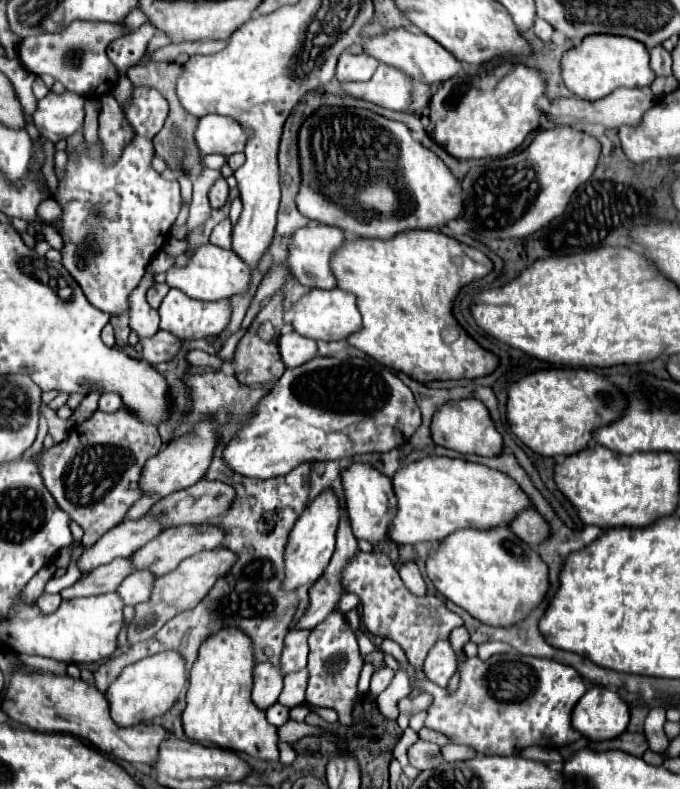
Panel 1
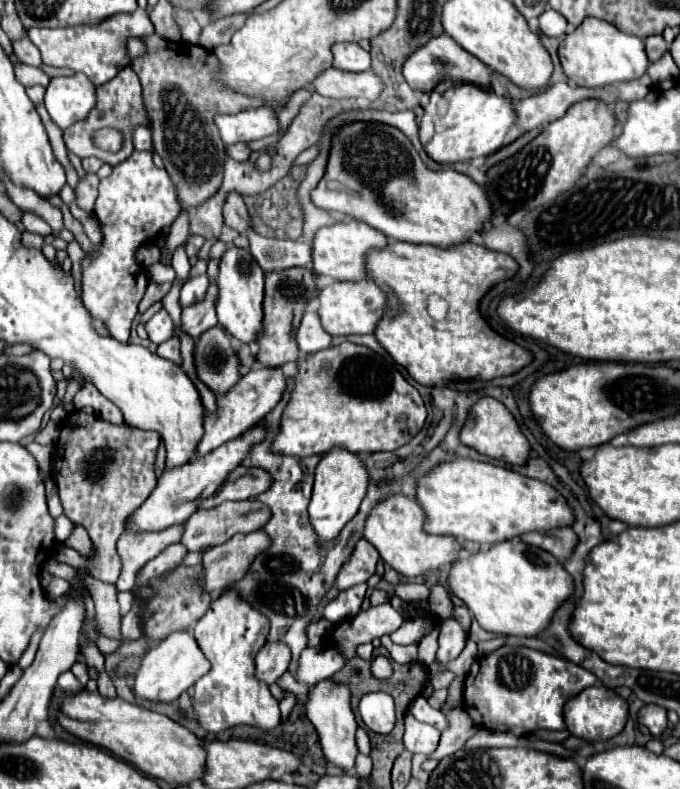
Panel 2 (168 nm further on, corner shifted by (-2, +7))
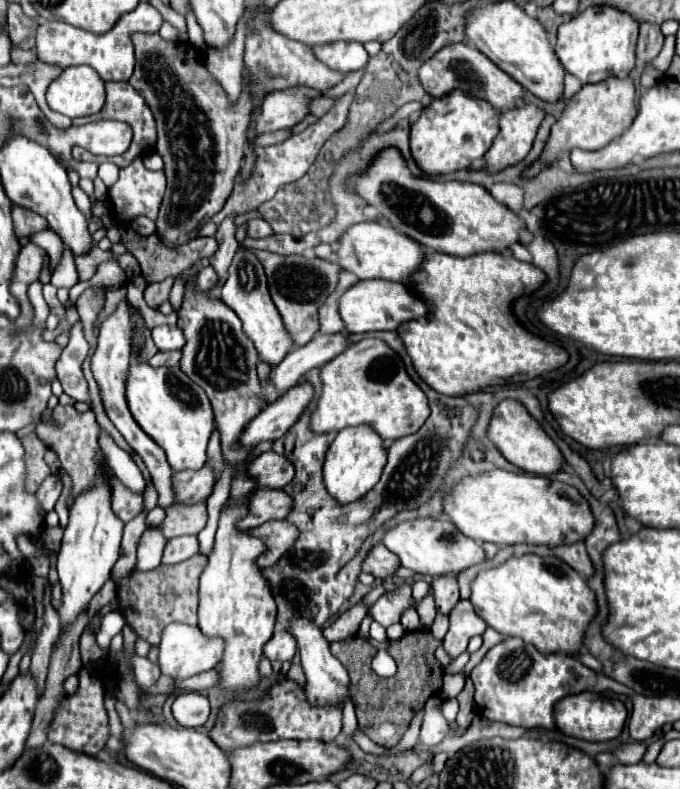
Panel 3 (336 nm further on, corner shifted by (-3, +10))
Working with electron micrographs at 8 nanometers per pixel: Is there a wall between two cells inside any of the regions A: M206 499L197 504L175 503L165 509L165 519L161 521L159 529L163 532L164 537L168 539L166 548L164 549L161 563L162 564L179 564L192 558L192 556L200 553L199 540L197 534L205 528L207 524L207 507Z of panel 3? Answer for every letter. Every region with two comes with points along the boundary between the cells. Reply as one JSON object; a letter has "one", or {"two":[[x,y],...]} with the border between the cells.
{"A":{"two":[[196,535],[178,535],[168,540]]}}

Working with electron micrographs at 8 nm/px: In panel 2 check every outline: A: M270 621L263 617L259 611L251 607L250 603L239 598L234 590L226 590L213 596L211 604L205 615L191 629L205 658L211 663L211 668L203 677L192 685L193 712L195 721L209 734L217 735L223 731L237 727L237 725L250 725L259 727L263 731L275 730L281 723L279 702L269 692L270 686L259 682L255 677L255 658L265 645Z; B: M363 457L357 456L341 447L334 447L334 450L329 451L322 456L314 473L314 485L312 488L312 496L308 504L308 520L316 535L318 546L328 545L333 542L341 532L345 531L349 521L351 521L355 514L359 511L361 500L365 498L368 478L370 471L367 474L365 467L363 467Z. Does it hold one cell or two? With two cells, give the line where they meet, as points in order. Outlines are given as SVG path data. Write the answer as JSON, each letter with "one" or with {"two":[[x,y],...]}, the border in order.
{"A":"one","B":"one"}

